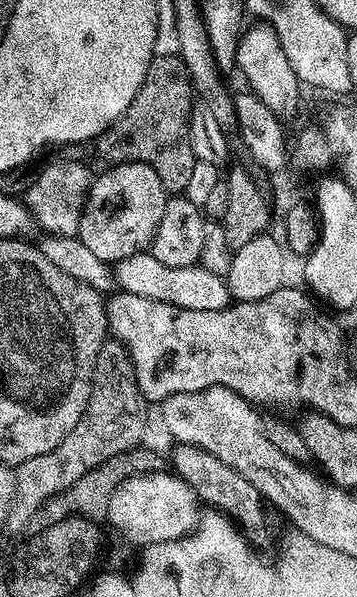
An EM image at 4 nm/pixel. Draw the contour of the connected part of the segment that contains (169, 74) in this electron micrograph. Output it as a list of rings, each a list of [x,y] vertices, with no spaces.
[[[155,54],[148,64],[146,82],[136,92],[132,104],[104,132],[93,139],[92,147],[106,161],[107,167],[139,162],[148,164],[160,176],[168,192],[184,192],[192,168],[199,162],[193,154],[190,139],[190,113],[196,101],[196,91],[190,81],[190,70],[178,54]]]

